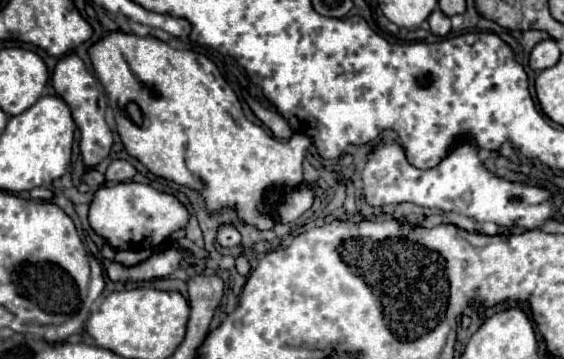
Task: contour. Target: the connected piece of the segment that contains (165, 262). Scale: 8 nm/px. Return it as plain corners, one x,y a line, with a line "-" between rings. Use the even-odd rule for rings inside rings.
172,247
160,253
154,253
146,261
132,267
112,261
106,273
112,281
150,281
150,279
168,277
178,267
182,267
182,249

